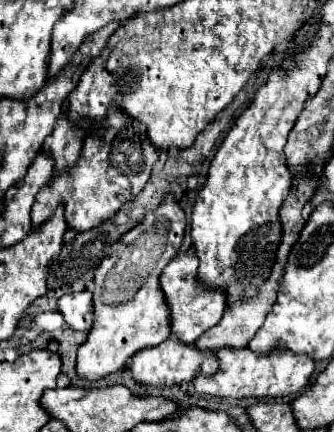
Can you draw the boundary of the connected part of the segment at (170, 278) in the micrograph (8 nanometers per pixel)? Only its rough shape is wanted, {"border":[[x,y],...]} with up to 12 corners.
{"border":[[176,255],[160,277],[170,329],[194,343],[222,319],[224,295],[196,283],[198,259]]}

